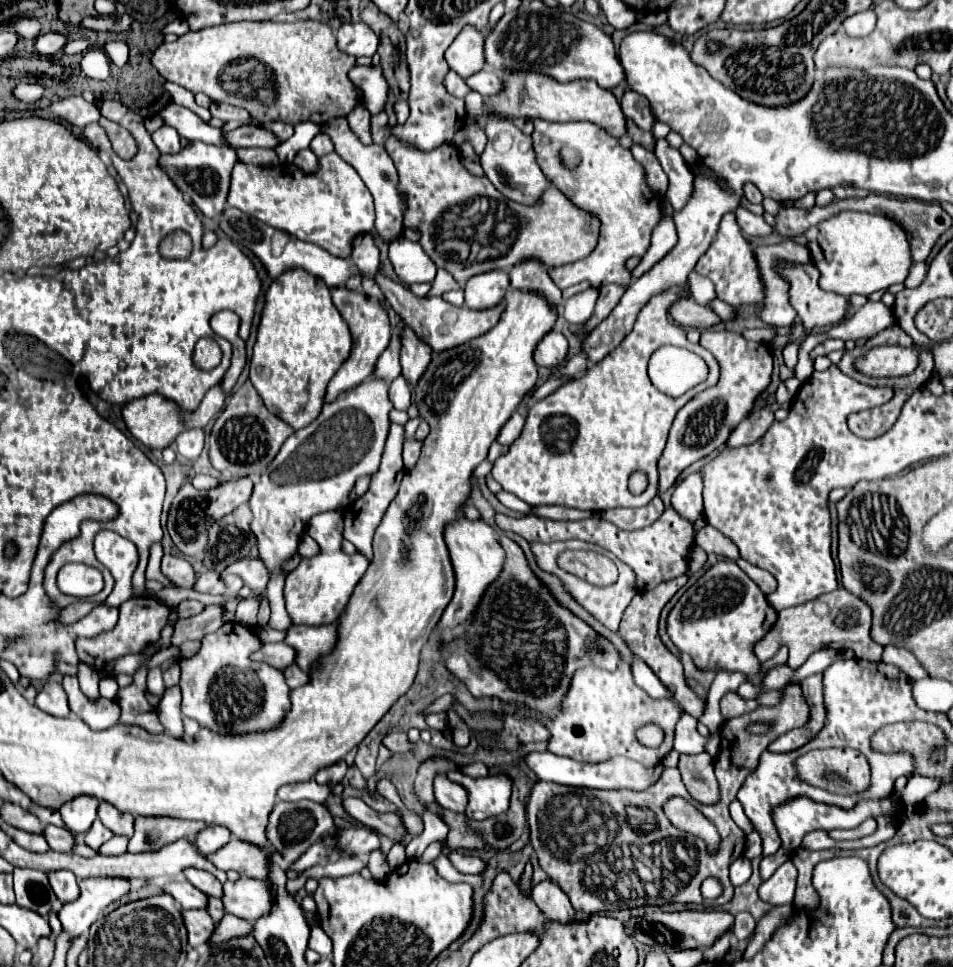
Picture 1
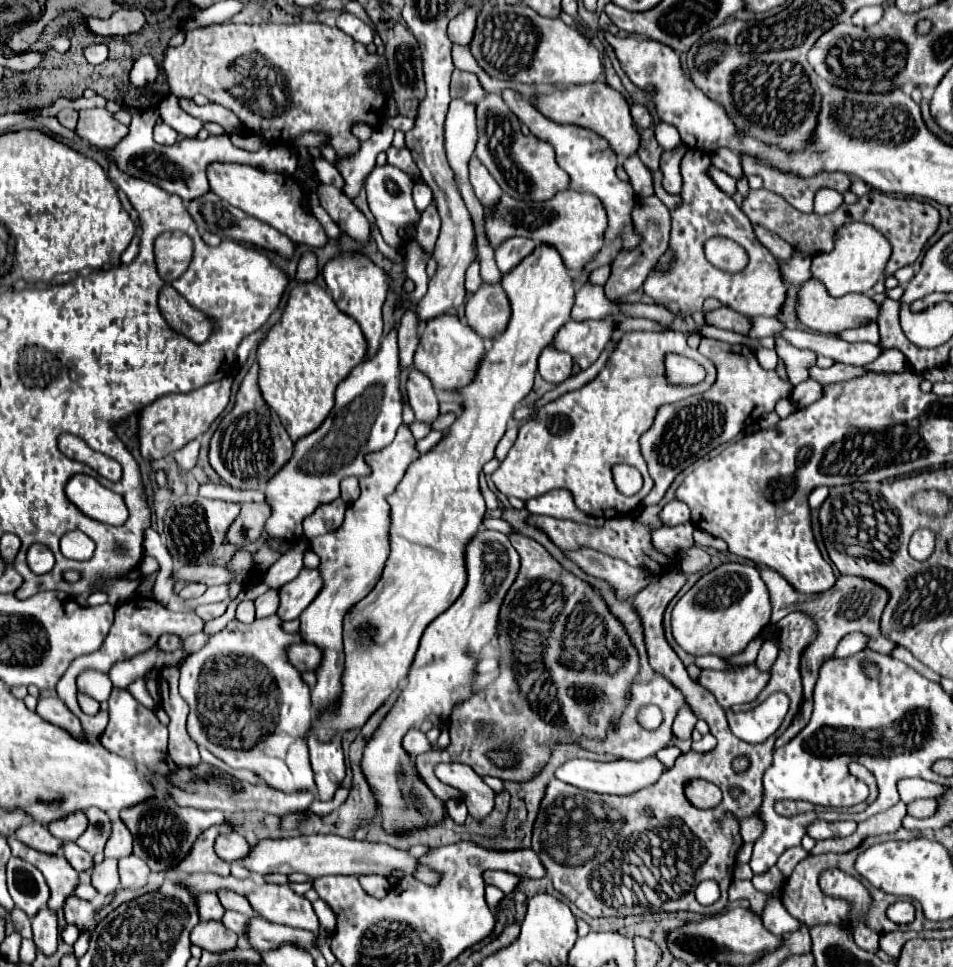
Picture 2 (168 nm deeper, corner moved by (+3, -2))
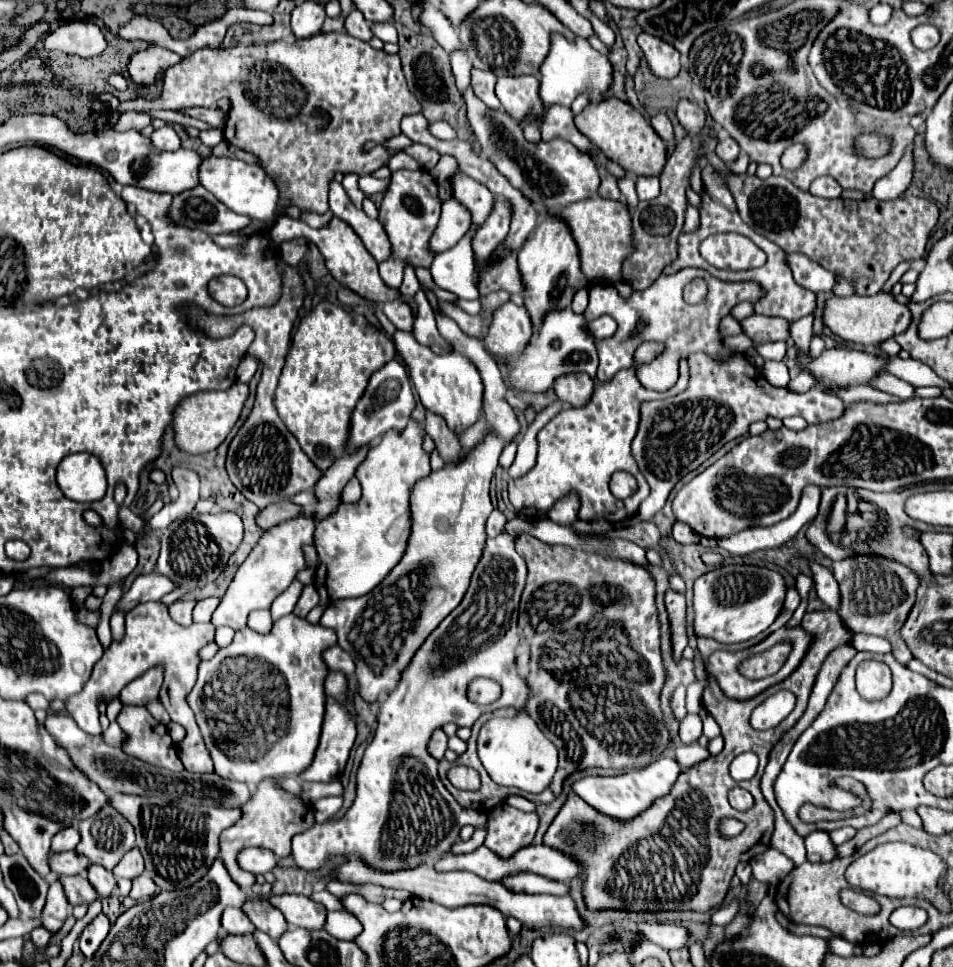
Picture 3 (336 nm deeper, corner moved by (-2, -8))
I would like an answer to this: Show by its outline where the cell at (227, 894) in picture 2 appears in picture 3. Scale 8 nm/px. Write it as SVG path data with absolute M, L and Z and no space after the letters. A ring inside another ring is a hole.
M267 898L245 902L243 910L249 916L249 920L257 926L257 930L269 934L273 940L279 940L279 936L287 932L287 920L283 912L279 912L279 908L275 908Z

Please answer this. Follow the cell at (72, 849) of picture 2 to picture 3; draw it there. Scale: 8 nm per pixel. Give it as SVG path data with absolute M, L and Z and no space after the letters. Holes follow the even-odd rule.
M91 864L91 866L87 868L87 878L89 878L89 882L93 884L93 888L99 892L101 898L109 898L109 896L113 894L115 886L117 886L115 876L113 876L109 870L105 870L103 866Z

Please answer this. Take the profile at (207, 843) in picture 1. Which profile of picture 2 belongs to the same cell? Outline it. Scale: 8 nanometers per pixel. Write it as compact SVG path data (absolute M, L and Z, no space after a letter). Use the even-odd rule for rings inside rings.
M222 834L222 838L216 838L214 842L214 850L222 860L234 862L250 852L250 844L238 834Z

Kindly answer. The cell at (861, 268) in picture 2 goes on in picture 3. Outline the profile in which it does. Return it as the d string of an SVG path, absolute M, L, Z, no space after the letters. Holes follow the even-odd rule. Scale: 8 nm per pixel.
M837 274L837 284L835 284L835 288L833 288L833 294L835 294L835 296L853 296L853 294L855 294L855 288L853 288L851 282L847 282L845 278L841 278L841 276Z

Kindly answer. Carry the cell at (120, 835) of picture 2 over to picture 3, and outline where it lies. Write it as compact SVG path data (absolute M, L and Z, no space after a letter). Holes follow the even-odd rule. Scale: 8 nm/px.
M137 848L127 852L123 856L123 860L115 866L113 874L117 878L127 878L127 880L133 880L133 878L141 876L143 874L143 856L141 856L141 852Z

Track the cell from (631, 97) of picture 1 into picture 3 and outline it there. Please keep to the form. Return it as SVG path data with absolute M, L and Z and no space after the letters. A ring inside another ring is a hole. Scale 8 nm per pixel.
M657 114L651 118L651 126L655 128L655 132L665 140L665 142L673 142L675 136L673 136L673 124L671 120L665 116L665 114Z

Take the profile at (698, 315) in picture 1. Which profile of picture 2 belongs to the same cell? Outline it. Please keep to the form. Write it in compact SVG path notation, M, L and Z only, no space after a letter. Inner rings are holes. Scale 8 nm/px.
M726 306L712 310L712 312L704 312L704 320L708 326L716 326L716 328L724 328L724 330L732 330L738 334L746 334L750 330L750 320L748 316L742 316Z

